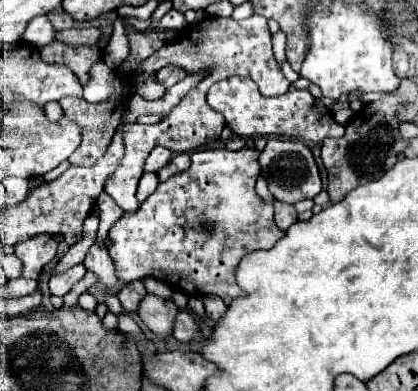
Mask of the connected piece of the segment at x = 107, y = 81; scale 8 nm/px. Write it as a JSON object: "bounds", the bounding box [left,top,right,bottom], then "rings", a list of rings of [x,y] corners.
{"bounds":[84,61,124,103],"rings":[[[102,61],[90,69],[90,81],[84,89],[84,99],[88,103],[102,103],[102,101],[118,95],[122,89],[124,89],[122,79],[116,77],[114,71]]]}

